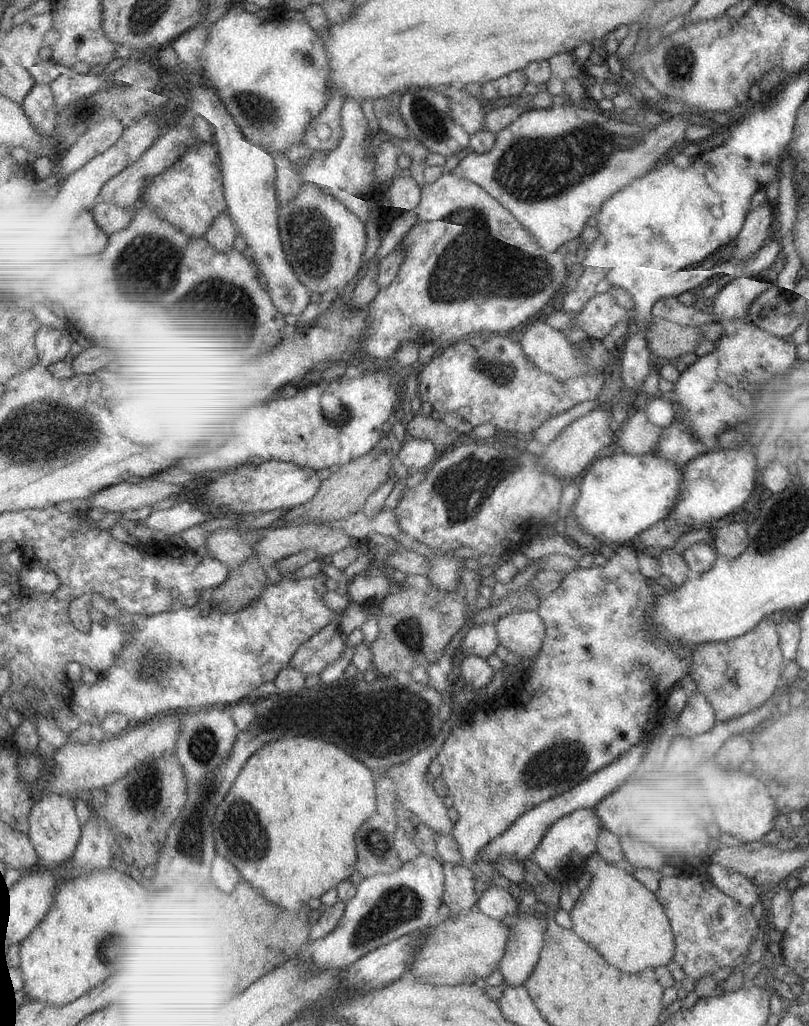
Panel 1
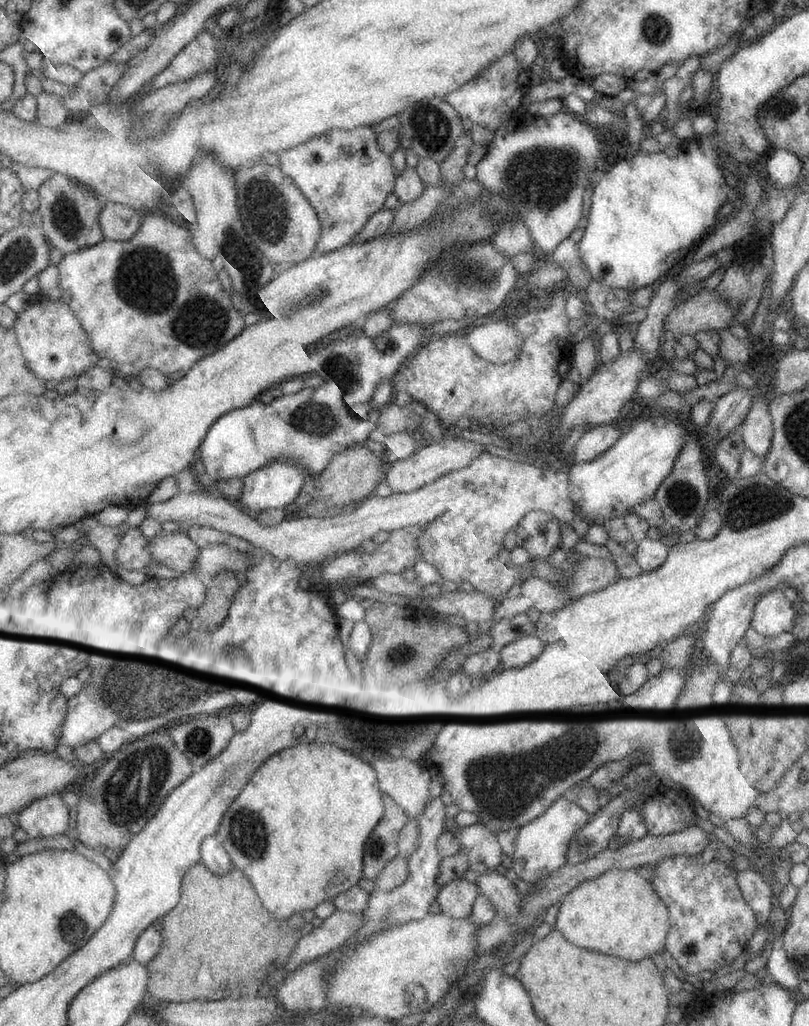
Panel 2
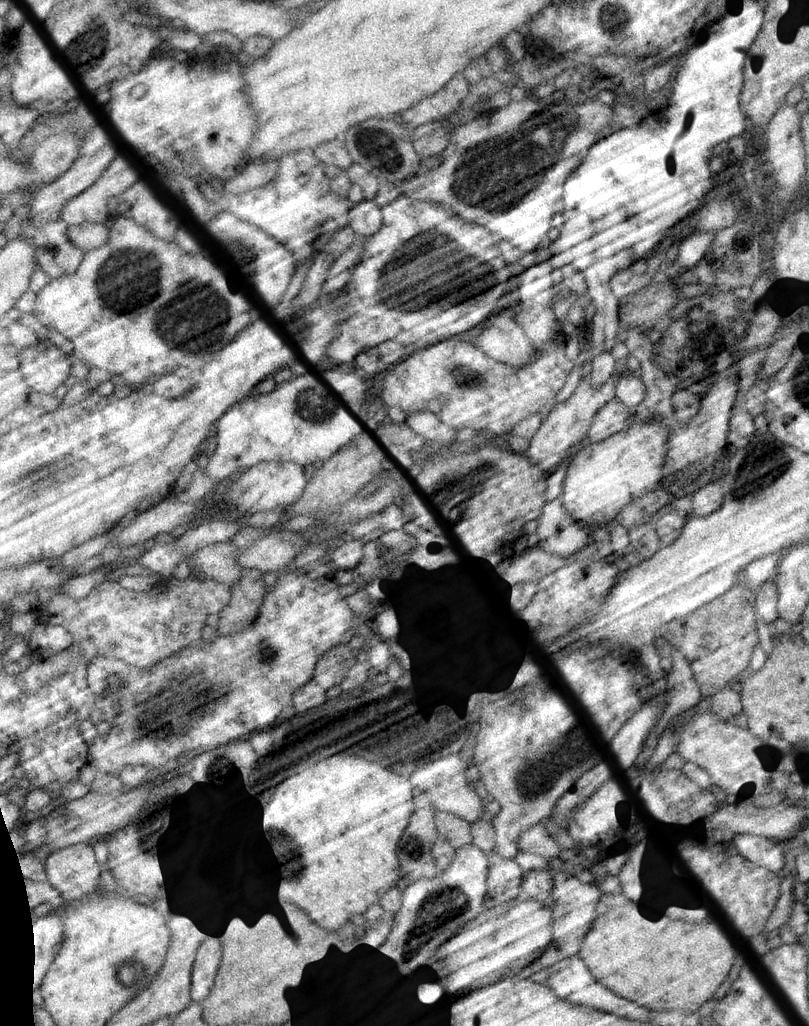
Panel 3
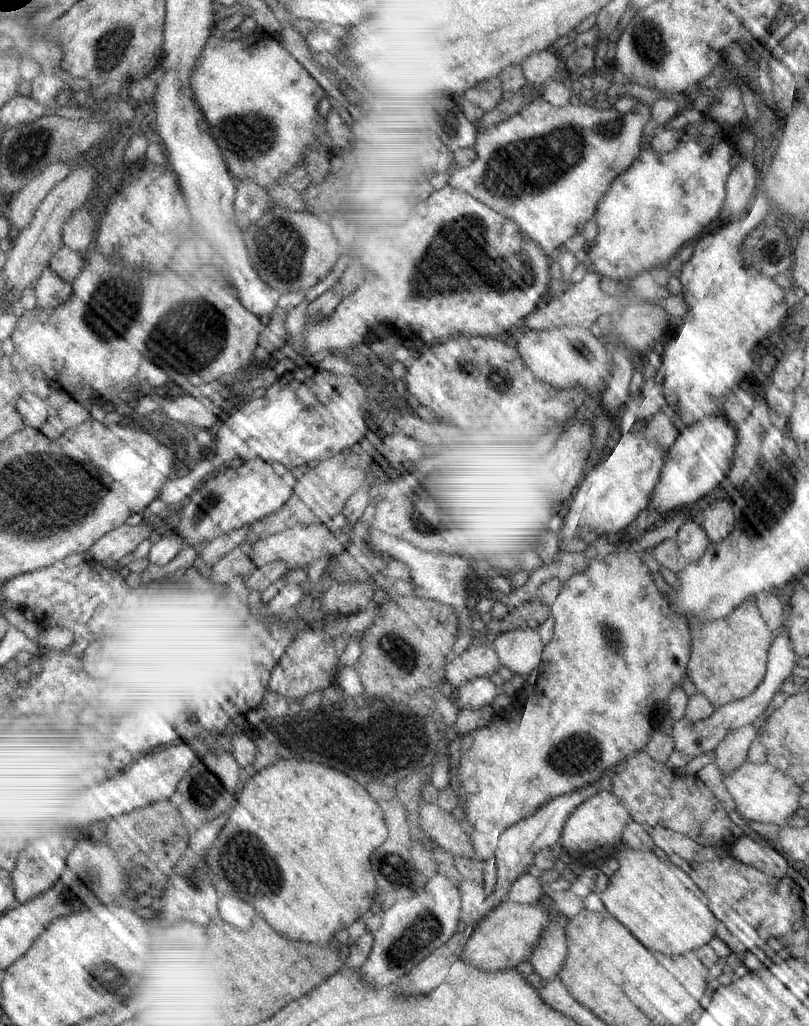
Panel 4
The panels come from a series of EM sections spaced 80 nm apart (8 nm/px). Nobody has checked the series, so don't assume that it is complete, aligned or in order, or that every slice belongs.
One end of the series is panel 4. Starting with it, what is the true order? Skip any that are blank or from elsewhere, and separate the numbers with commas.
4, 1, 3, 2

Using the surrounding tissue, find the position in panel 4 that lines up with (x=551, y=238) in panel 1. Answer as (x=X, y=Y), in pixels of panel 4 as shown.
(x=550, y=242)

